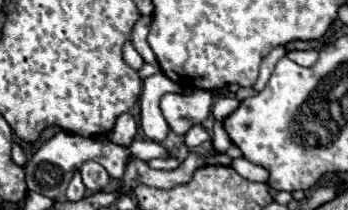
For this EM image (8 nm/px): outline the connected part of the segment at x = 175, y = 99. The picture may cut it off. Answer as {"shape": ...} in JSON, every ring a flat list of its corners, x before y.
{"shape":[[196,89,192,95,166,93,160,99,160,109,176,135,186,135,190,127,202,125,212,107,212,93]]}

